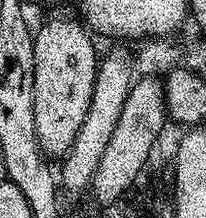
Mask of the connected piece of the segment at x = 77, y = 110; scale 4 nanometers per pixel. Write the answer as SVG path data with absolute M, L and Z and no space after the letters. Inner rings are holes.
M52 18L35 31L34 44L34 128L41 151L49 159L64 158L86 119L94 92L98 54L93 35L83 21Z

